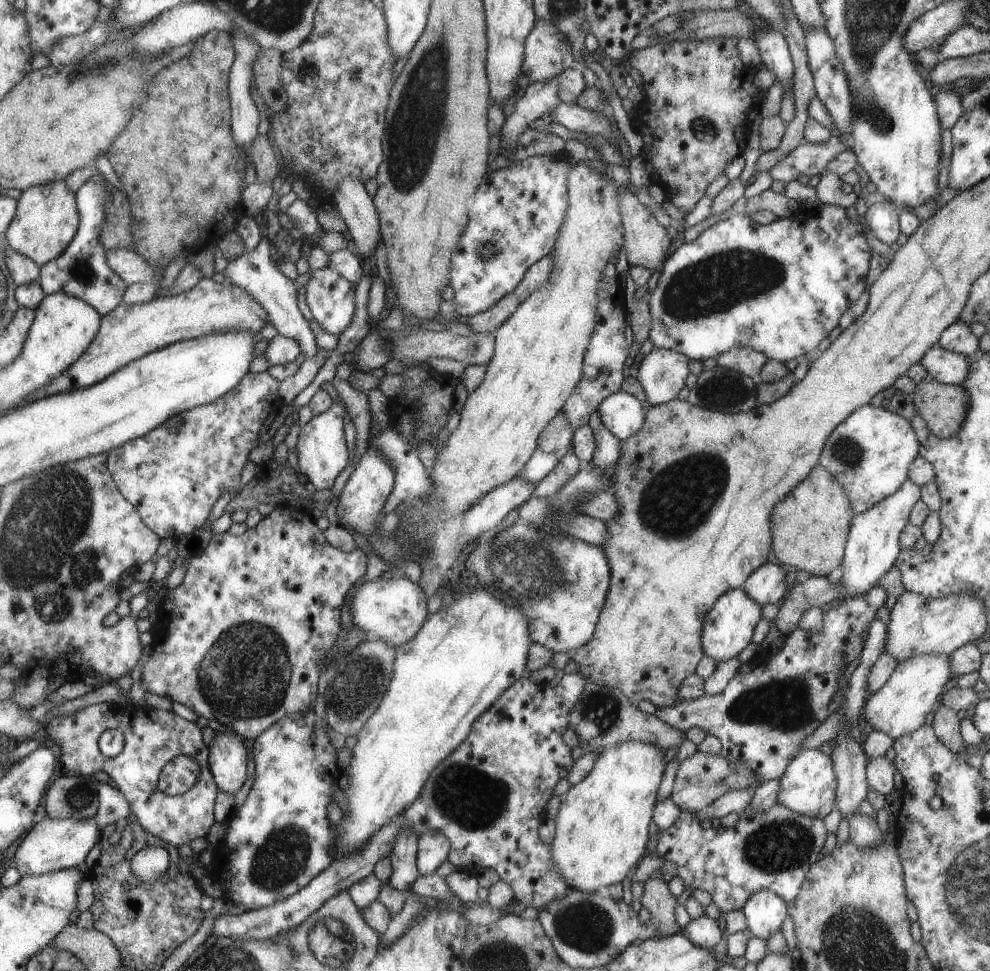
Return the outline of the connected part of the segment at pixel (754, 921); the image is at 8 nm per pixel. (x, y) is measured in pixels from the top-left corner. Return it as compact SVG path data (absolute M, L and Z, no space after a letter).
M770 890L755 891L741 908L746 920L745 930L753 937L767 940L786 915L787 903Z

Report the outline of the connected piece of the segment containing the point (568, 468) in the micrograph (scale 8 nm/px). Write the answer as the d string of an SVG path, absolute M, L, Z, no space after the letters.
M572 448L567 454L536 484L531 497L548 497L579 470L580 460L573 454Z

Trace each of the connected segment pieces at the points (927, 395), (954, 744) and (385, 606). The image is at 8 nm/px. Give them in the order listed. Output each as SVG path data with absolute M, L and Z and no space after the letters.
M928 377L920 380L912 393L914 411L933 436L944 439L961 430L969 411L969 394L963 387L943 384Z
M939 704L933 712L931 728L941 744L952 753L964 754L966 744L959 735L959 719L957 713L948 706Z
M394 577L383 580L365 581L357 585L352 597L348 600L352 624L359 627L368 639L381 639L391 642L394 646L406 643L413 639L427 616L427 602L417 583L413 584L407 577Z

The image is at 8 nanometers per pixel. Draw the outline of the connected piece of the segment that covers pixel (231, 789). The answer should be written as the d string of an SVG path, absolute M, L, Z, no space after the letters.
M215 732L214 740L210 746L210 771L214 777L218 790L225 791L227 794L233 795L240 786L245 782L245 750L248 742L238 739L233 733L217 733Z

